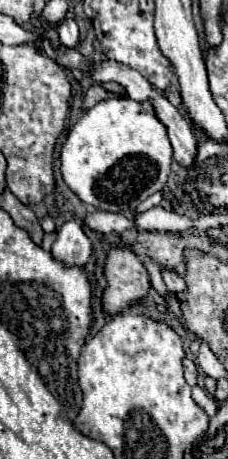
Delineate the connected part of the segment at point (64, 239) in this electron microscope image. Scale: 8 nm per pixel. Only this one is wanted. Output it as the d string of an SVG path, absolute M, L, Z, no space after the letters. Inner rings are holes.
M69 219L61 225L51 253L55 255L55 259L61 259L67 265L85 265L93 253L93 245L91 239L85 235L81 223Z

